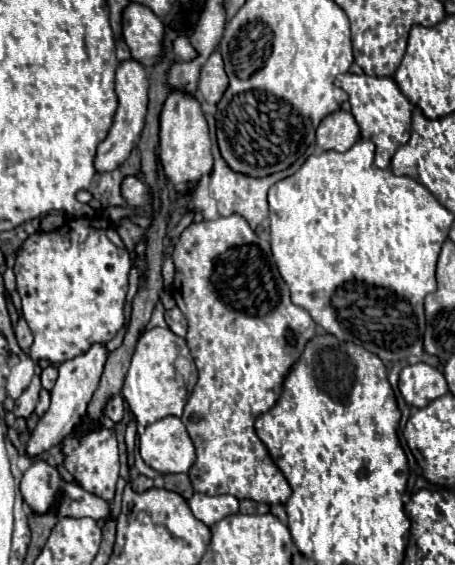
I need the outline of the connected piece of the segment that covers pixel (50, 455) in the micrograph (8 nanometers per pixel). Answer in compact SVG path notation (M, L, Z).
M56 445L56 447L48 449L46 453L42 453L42 455L31 459L31 463L35 463L40 459L46 459L46 461L48 461L50 465L54 465L54 467L58 467L58 465L64 465L64 453L62 453L62 445Z

